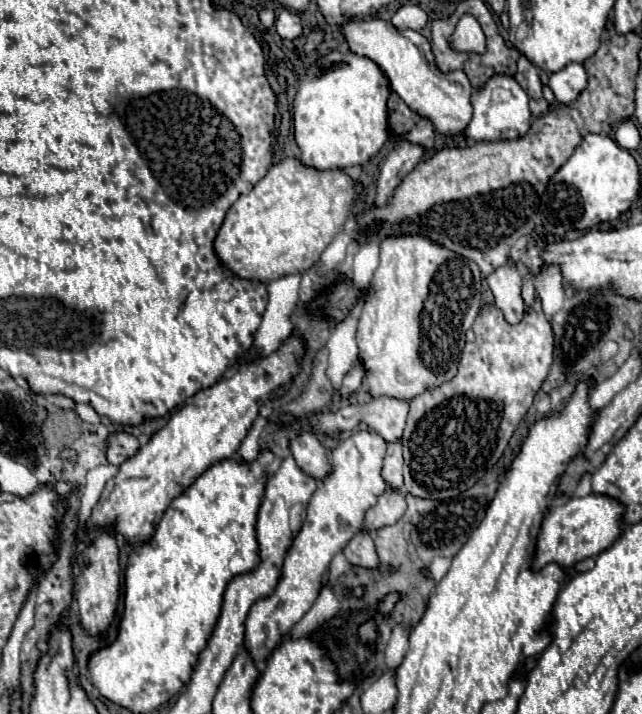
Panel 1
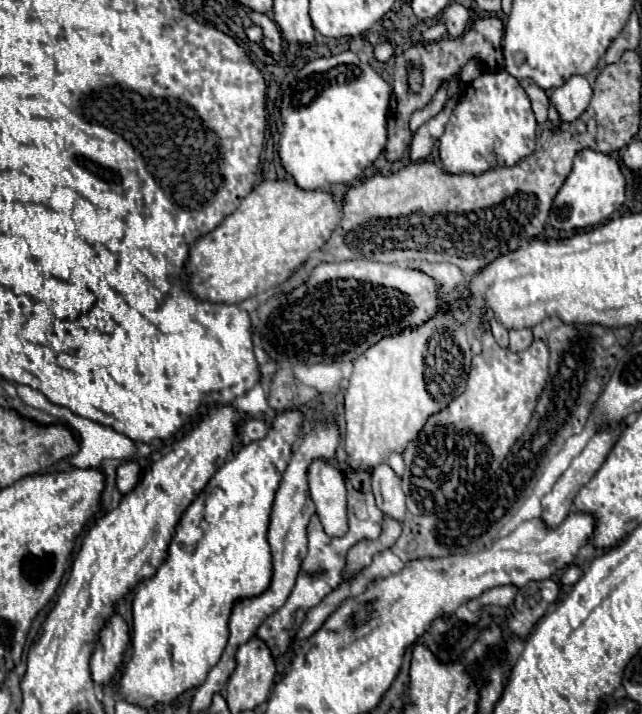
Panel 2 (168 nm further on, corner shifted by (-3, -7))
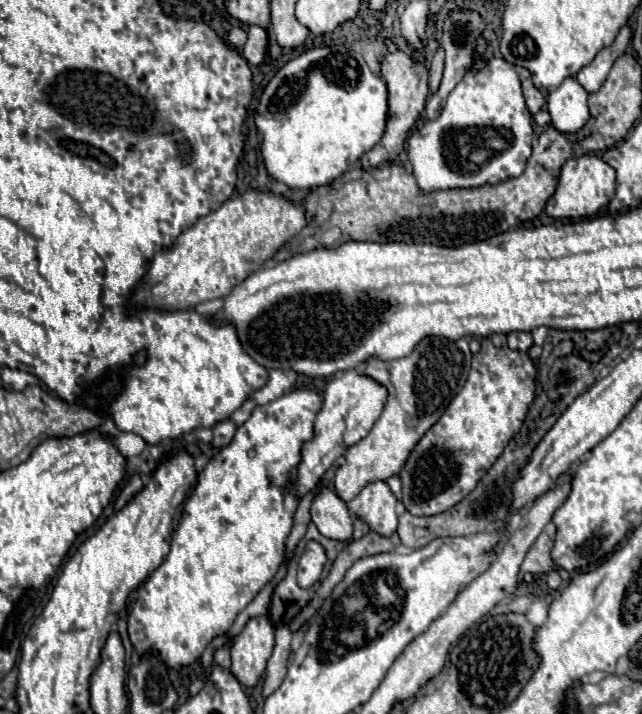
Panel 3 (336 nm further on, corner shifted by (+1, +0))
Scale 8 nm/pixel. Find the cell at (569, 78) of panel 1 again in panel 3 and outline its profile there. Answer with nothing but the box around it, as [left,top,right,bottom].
[548,77,590,133]

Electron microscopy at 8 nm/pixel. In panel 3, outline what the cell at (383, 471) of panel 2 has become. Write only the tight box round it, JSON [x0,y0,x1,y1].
[350,481,396,537]

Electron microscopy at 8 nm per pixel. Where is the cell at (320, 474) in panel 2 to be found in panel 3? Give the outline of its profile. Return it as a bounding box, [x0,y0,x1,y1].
[310,487,354,543]

